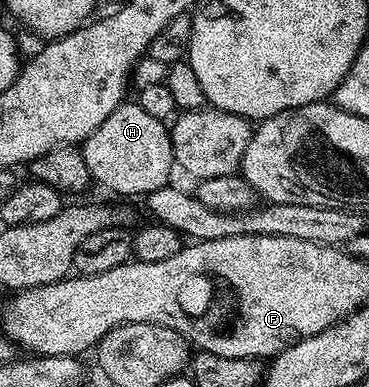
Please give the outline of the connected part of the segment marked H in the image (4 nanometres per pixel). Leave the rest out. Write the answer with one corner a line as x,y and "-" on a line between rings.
137,102
119,104
118,109
108,114
108,118
82,141
80,151
91,181
95,185
107,184
122,196
145,198
151,192
167,187
171,183
170,175
176,172
167,121
152,118
152,114
145,112

